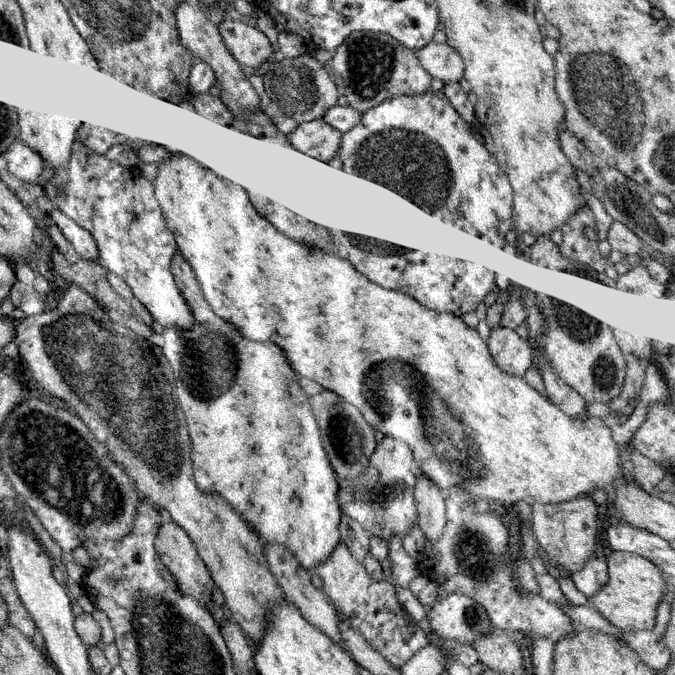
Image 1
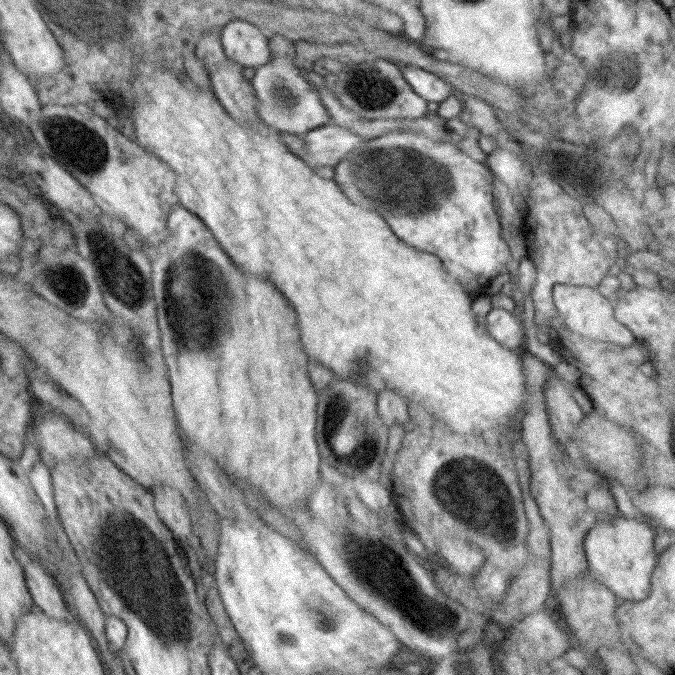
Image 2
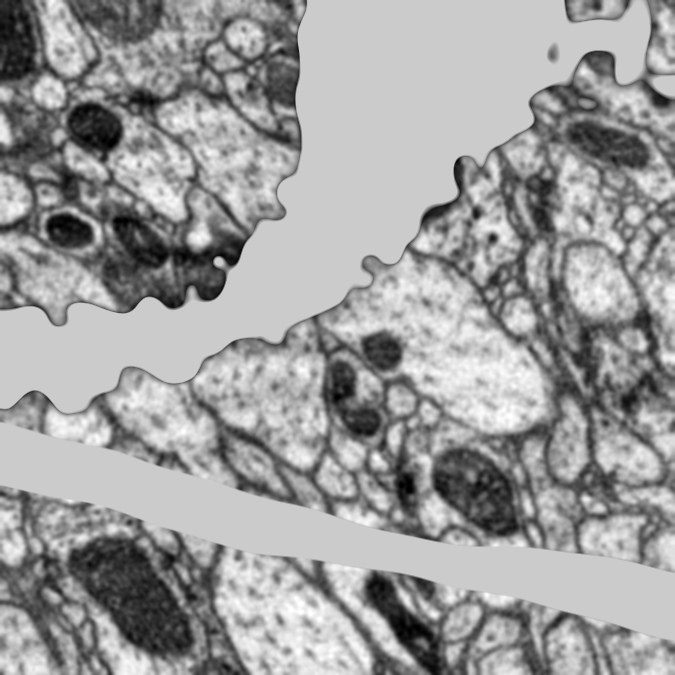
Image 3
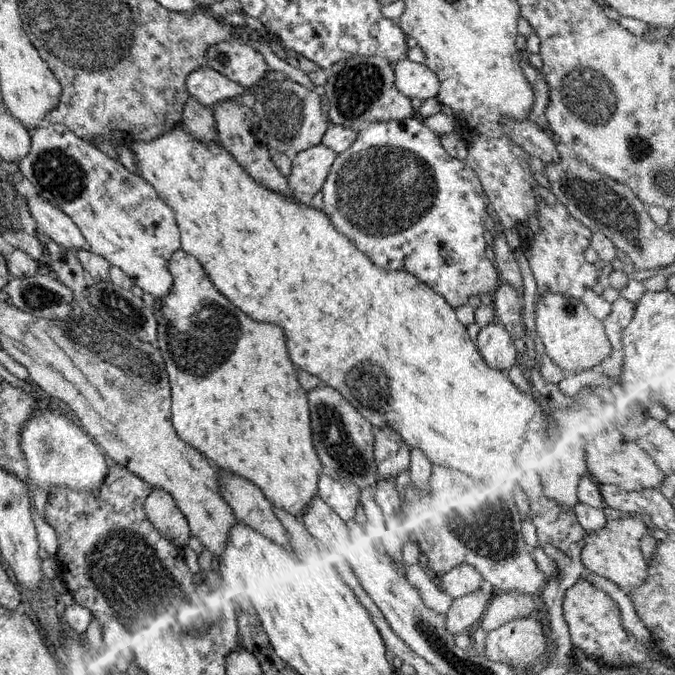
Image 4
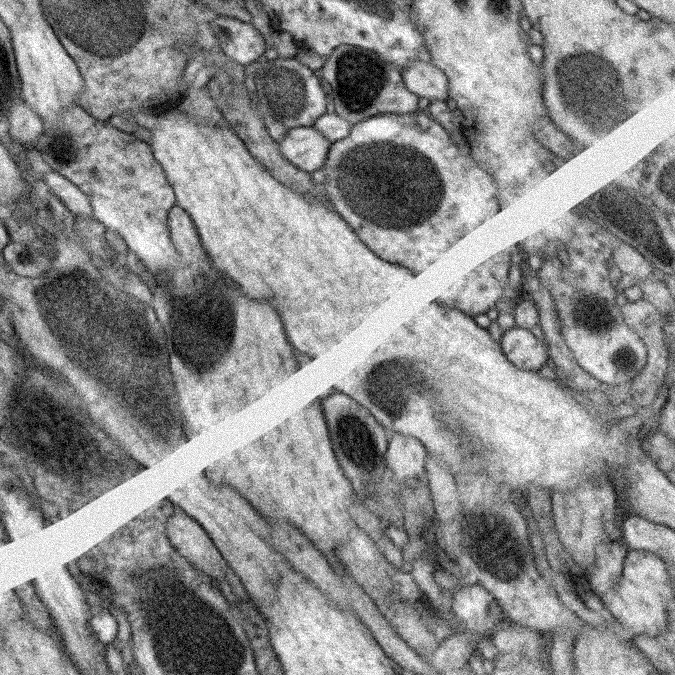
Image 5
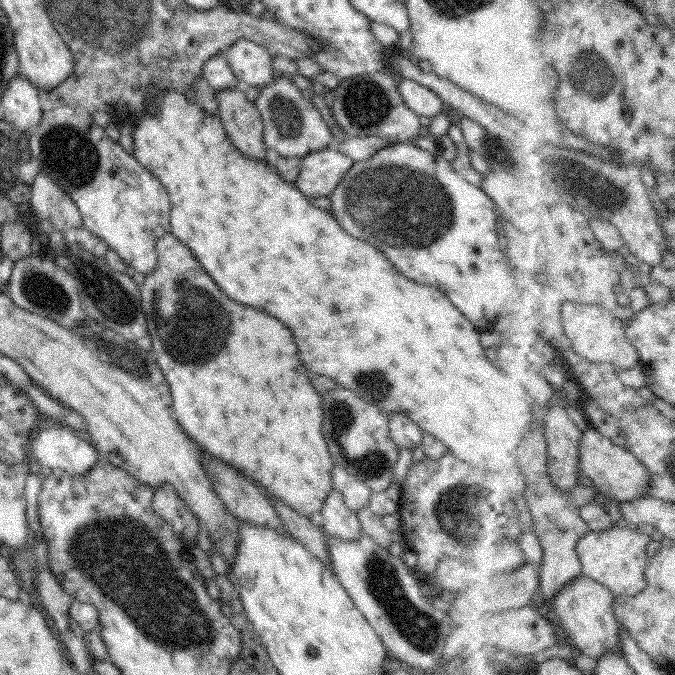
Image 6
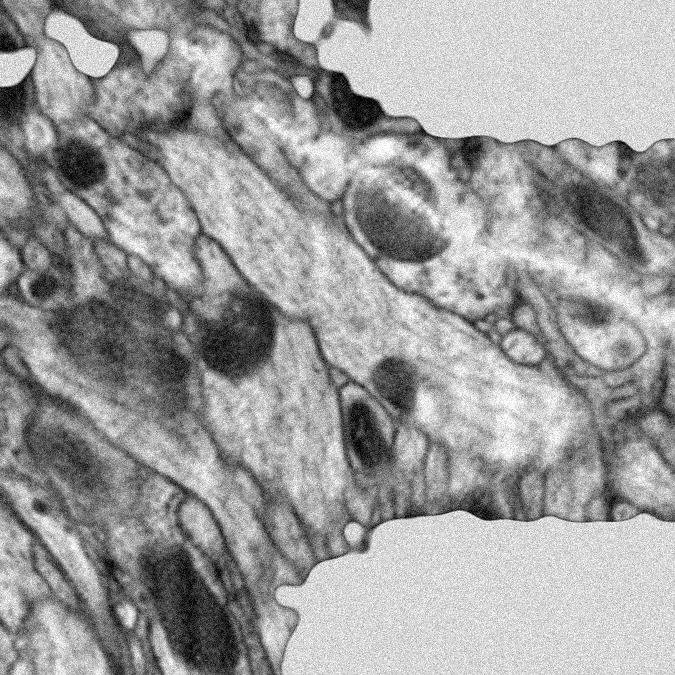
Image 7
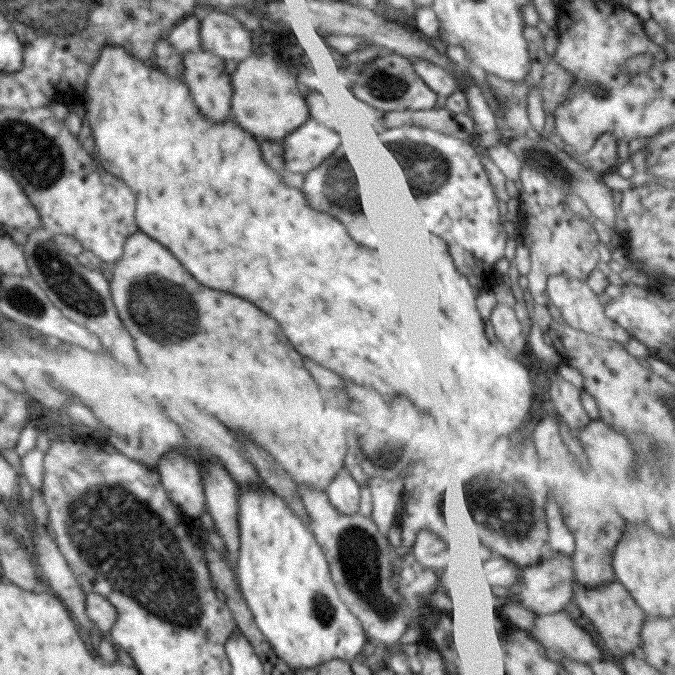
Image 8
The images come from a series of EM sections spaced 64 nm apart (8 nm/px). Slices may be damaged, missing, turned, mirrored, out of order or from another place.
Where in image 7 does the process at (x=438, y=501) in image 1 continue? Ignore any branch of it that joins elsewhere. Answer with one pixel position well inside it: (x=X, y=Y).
(x=436, y=463)

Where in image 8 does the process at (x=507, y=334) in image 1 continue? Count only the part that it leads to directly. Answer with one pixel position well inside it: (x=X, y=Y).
(x=508, y=331)

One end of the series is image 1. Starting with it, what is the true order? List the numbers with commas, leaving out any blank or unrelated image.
1, 5, 7, 4, 3, 6, 2, 8

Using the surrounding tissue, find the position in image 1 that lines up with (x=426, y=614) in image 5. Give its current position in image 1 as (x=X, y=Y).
(x=400, y=624)

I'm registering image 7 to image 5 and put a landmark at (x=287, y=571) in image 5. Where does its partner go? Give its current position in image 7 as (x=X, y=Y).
(x=281, y=566)

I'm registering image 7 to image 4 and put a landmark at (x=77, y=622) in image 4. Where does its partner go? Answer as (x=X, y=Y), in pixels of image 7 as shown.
(x=127, y=618)

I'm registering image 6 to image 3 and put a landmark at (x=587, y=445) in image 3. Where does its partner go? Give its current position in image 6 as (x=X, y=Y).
(x=583, y=459)

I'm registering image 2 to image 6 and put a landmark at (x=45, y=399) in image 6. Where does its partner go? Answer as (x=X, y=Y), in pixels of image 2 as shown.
(x=41, y=383)

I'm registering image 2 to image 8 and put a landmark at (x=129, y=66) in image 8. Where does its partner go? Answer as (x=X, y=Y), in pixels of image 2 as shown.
(x=158, y=68)

